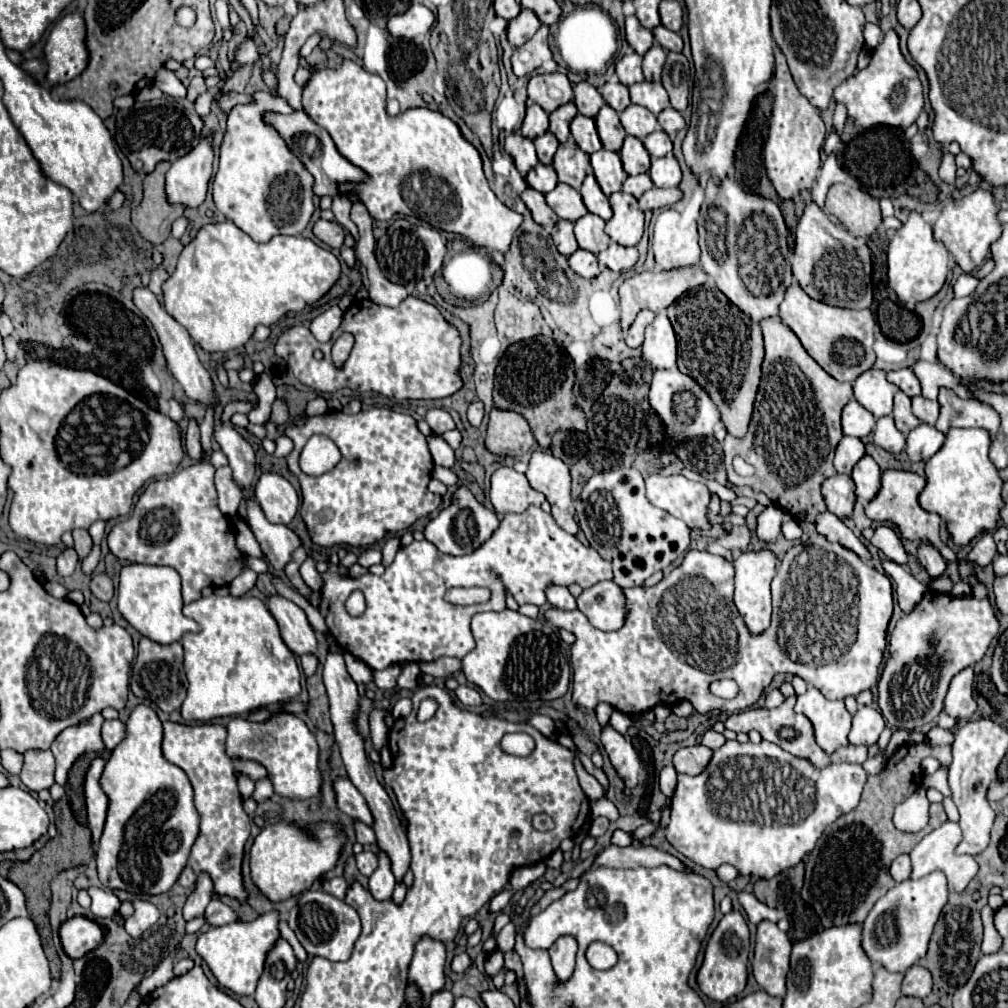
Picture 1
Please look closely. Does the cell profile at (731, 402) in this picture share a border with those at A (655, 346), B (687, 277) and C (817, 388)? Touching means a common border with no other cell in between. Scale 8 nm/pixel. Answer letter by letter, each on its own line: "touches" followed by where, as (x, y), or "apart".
A: touches (675, 336)
B: touches (684, 292)
C: touches (757, 387)

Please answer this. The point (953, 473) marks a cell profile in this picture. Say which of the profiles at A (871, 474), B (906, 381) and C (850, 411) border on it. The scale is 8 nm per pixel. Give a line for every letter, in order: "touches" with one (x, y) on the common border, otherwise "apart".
A: apart
B: apart
C: apart

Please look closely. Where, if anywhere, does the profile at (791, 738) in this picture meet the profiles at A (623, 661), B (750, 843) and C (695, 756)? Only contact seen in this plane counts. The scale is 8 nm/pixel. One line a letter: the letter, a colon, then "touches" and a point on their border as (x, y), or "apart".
A: touches (740, 711)
B: touches (809, 759)
C: apart

